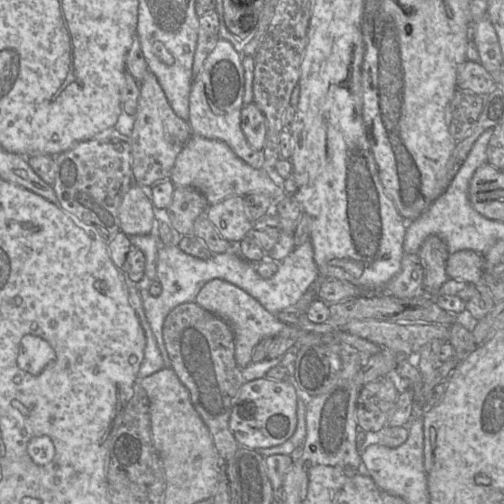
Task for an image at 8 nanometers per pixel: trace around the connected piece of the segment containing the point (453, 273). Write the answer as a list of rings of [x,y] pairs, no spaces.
[[[471,250],[451,253],[446,261],[446,273],[449,279],[466,283],[483,282],[483,256]]]

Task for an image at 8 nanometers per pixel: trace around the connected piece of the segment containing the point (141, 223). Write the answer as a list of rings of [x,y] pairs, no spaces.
[[[133,184],[119,207],[120,231],[129,235],[147,235],[156,231],[157,210],[150,198],[151,187]]]

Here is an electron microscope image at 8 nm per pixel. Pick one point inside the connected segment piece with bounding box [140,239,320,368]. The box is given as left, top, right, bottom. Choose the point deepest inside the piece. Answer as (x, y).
(181, 276)

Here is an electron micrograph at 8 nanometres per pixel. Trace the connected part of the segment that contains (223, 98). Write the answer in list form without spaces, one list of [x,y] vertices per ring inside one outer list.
[[[219,39],[206,58],[199,74],[193,80],[189,97],[189,125],[193,134],[226,143],[244,162],[253,168],[263,167],[263,151],[257,151],[247,142],[240,126],[244,106],[244,68],[242,55],[231,43]]]

